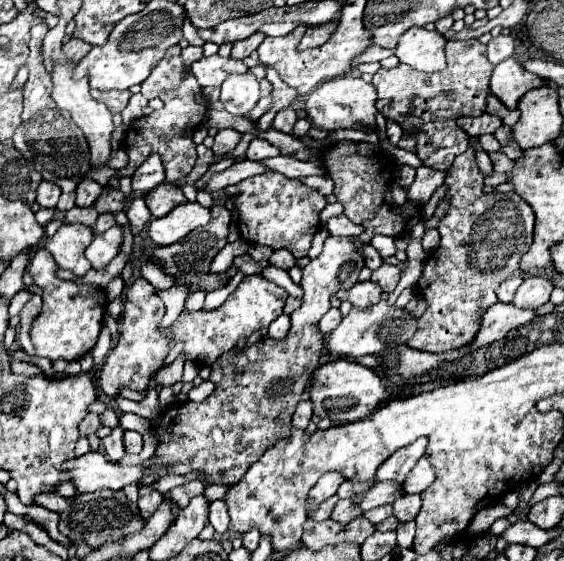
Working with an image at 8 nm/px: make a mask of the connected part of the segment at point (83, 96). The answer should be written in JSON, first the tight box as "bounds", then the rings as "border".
{"bounds":[52,66,114,164],"border":[[[54,66],[54,72],[52,72],[52,82],[54,82],[52,98],[54,98],[56,106],[60,110],[68,110],[72,114],[72,120],[84,130],[84,134],[88,138],[88,144],[90,144],[92,162],[94,164],[108,164],[108,158],[110,158],[110,134],[114,130],[112,114],[104,104],[96,102],[90,96],[90,88],[88,88],[86,80],[74,80],[72,78],[72,70],[74,70],[74,66]]]}

